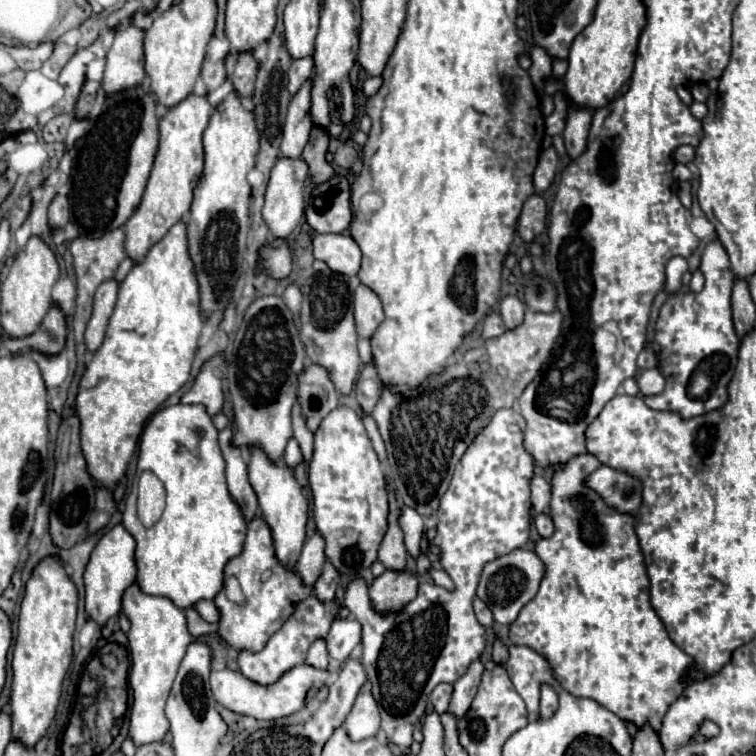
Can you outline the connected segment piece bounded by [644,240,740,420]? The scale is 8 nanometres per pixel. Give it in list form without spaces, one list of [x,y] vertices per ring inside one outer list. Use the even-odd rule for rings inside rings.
[[[714,240],[706,246],[699,268],[706,278],[704,290],[700,294],[678,292],[670,296],[660,310],[654,352],[658,356],[658,370],[666,378],[666,388],[660,396],[644,398],[650,408],[676,412],[684,420],[716,410],[728,400],[728,382],[734,376],[740,346],[740,338],[732,326],[730,310],[734,276],[730,272],[728,254],[720,240]]]

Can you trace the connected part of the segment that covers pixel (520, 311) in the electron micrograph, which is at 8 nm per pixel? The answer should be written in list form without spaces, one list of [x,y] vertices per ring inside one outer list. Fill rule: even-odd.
[[[506,296],[500,302],[500,316],[506,328],[516,328],[524,320],[524,302],[516,296]]]

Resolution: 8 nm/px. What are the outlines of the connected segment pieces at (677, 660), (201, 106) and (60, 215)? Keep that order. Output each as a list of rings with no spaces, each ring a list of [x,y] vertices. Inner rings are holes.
[[[582,454],[564,464],[552,478],[550,510],[556,532],[554,536],[540,538],[536,542],[536,554],[546,564],[546,576],[540,582],[538,594],[520,610],[518,618],[510,624],[510,644],[528,646],[542,654],[548,660],[554,678],[566,692],[598,702],[624,722],[632,722],[636,728],[650,726],[654,732],[660,732],[666,710],[686,688],[686,684],[680,680],[688,672],[692,658],[670,640],[662,620],[650,606],[650,584],[632,516],[618,514],[614,508],[606,506],[596,492],[582,486],[584,478],[598,466],[598,458],[592,454]],[[584,502],[590,502],[592,512],[588,506],[580,516],[578,506]],[[590,538],[598,538],[598,542],[588,544]]]
[[[190,94],[186,100],[182,100],[178,106],[170,108],[158,128],[158,152],[154,160],[154,168],[150,172],[142,202],[134,216],[122,226],[126,230],[126,256],[132,258],[136,264],[142,262],[142,258],[148,254],[148,250],[164,238],[164,234],[180,222],[192,204],[192,192],[202,176],[202,164],[204,164],[204,152],[202,152],[202,132],[208,126],[212,114],[212,106],[206,98]]]
[[[56,196],[54,202],[48,208],[48,226],[50,226],[50,230],[66,226],[68,224],[68,216],[70,216],[68,198],[66,196]]]

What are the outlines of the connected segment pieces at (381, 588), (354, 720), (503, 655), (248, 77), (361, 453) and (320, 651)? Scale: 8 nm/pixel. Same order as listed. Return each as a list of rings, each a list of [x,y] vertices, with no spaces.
[[[386,570],[380,578],[374,580],[370,586],[370,602],[376,612],[380,614],[396,614],[398,610],[404,610],[410,600],[416,598],[418,588],[418,576],[404,572],[390,572]]]
[[[366,682],[360,692],[358,698],[352,706],[352,712],[348,714],[346,722],[344,722],[344,730],[348,734],[350,740],[360,742],[366,738],[372,738],[378,734],[380,728],[380,714],[378,714],[378,704],[370,692],[370,682]]]
[[[496,638],[494,648],[492,648],[492,660],[502,666],[502,664],[506,664],[506,658],[508,658],[508,646],[500,638]]]
[[[242,54],[236,62],[236,70],[234,70],[234,76],[232,76],[234,92],[240,98],[252,96],[254,82],[256,82],[256,72],[258,72],[258,64],[256,64],[254,56],[252,54]]]
[[[338,406],[314,434],[314,452],[308,462],[308,482],[312,490],[312,516],[318,534],[324,538],[324,556],[340,576],[356,578],[378,560],[378,546],[386,534],[388,492],[378,456],[366,434],[360,416]]]
[[[316,640],[316,642],[310,646],[304,662],[306,662],[308,666],[314,666],[314,668],[328,668],[328,652],[326,652],[324,640]]]

